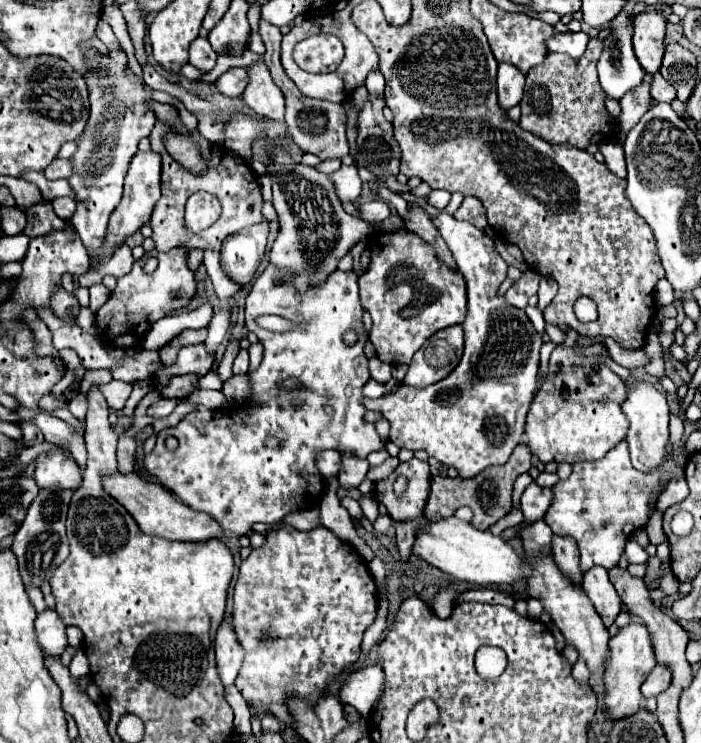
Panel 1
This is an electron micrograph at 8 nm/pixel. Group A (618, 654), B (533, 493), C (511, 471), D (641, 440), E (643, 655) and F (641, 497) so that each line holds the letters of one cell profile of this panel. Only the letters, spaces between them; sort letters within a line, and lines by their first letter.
A E
B
C
D
F

